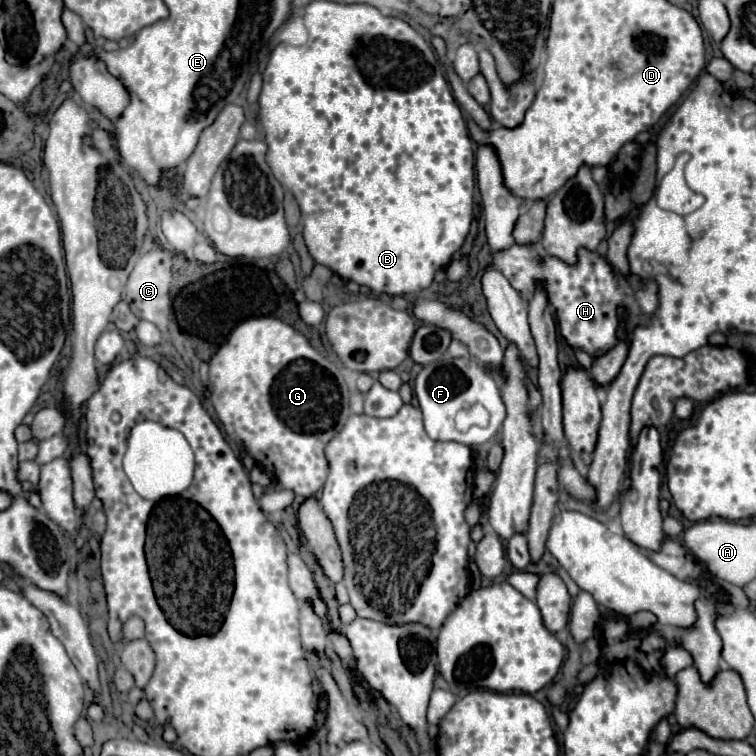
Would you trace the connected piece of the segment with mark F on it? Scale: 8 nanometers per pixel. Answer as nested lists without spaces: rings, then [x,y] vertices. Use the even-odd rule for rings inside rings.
[[[446,357],[442,361],[422,367],[422,371],[416,375],[416,381],[414,381],[414,393],[418,399],[420,411],[424,415],[426,433],[436,441],[482,445],[482,443],[488,443],[498,433],[502,421],[506,419],[506,407],[500,397],[500,389],[494,375],[482,363],[476,363],[472,357],[460,357],[460,359]],[[474,403],[480,403],[490,411],[490,425],[486,429],[470,427],[466,433],[460,433],[454,427],[454,417],[458,411],[470,409]]]

